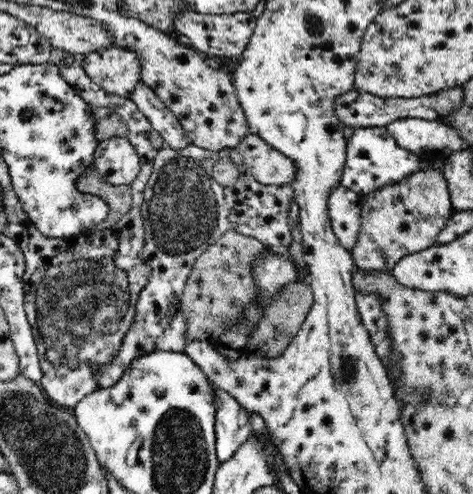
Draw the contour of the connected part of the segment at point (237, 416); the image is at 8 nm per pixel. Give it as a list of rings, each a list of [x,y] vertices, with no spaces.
[[[214,386],[215,451],[220,463],[230,460],[253,434],[250,413],[230,393]]]

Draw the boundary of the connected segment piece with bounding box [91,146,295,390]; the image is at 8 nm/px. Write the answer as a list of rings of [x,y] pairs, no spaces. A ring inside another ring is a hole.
[[[164,146],[154,160],[142,204],[142,218],[147,229],[143,259],[150,267],[150,276],[139,292],[132,324],[116,354],[107,363],[91,366],[95,372],[95,387],[104,390],[116,384],[128,364],[144,354],[154,351],[184,353],[188,340],[182,298],[196,258],[230,230],[252,236],[266,247],[288,248],[293,240],[290,210],[294,202],[290,184],[260,184],[249,172],[237,148],[208,151],[190,146],[174,152]],[[225,156],[232,158],[240,169],[240,176],[232,188],[224,188],[212,178],[215,162]]]

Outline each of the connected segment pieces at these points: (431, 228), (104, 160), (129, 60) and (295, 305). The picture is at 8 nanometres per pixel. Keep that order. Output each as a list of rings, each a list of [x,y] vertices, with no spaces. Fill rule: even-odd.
[[[430,168],[408,176],[400,184],[392,184],[363,195],[361,228],[352,250],[355,270],[378,269],[392,272],[394,265],[406,255],[432,247],[439,232],[454,213],[447,181],[440,170]]]
[[[112,136],[96,146],[93,166],[110,184],[131,185],[141,171],[140,155],[127,136]]]
[[[104,48],[84,55],[82,68],[104,92],[130,99],[140,84],[140,61],[135,52]]]
[[[293,283],[284,288],[278,300],[274,300],[268,306],[268,310],[264,312],[264,318],[256,324],[250,336],[250,346],[243,349],[244,353],[268,359],[282,356],[282,352],[288,348],[297,332],[300,332],[302,324],[308,318],[308,312],[312,310],[312,304],[314,304],[314,291],[310,285]]]

